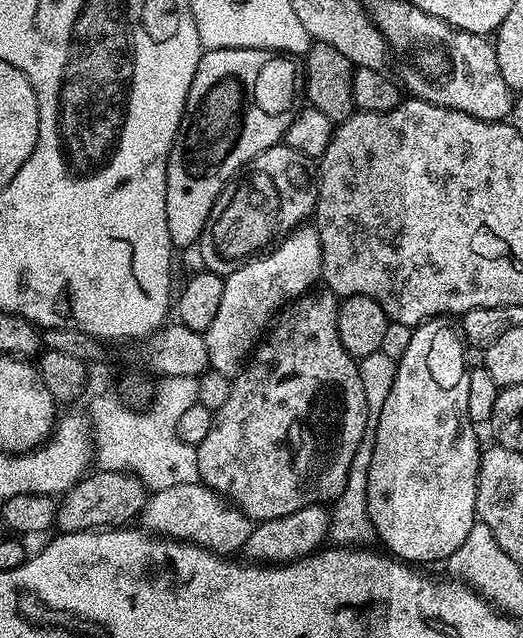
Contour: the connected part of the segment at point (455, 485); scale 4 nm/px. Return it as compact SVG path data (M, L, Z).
M433 319L423 321L421 325L415 326L410 335L410 343L406 346L406 351L396 363L396 374L394 375L394 385L390 387L390 395L382 403L380 418L376 420L376 438L374 439L374 455L370 459L370 475L368 476L368 514L372 520L372 525L376 528L376 537L381 541L383 548L391 556L405 563L420 563L416 561L440 561L447 562L458 547L462 547L462 542L466 540L466 535L470 535L470 527L478 524L476 516L476 479L478 477L478 467L480 466L480 455L482 445L476 442L476 437L472 433L460 433L460 424L466 421L466 391L468 390L469 366L464 366L464 349L466 342L461 330L451 325L448 319Z

